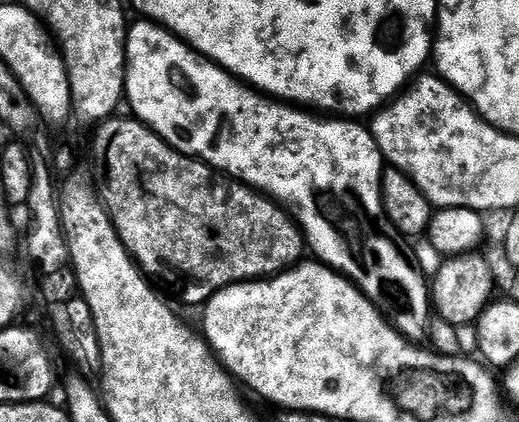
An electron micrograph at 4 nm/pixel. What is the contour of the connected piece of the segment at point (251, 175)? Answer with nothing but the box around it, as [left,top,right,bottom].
[124,22,430,304]

